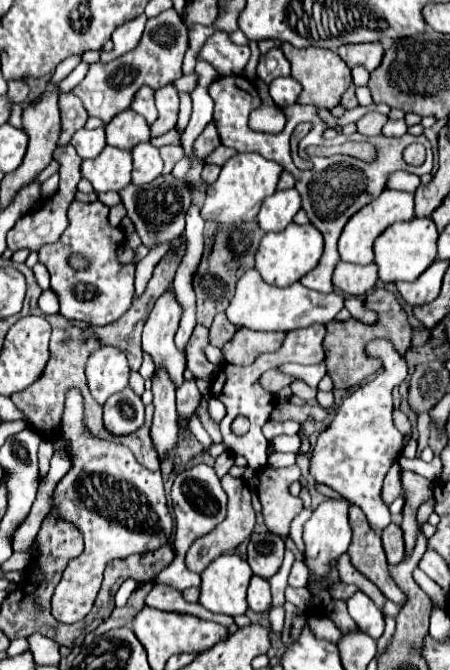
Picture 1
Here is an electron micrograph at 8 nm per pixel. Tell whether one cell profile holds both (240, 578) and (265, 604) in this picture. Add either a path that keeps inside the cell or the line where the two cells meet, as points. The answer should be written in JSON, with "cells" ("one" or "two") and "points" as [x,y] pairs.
{"cells":"two","points":[[249,607],[247,601],[247,591],[250,585],[251,577],[255,575]]}

